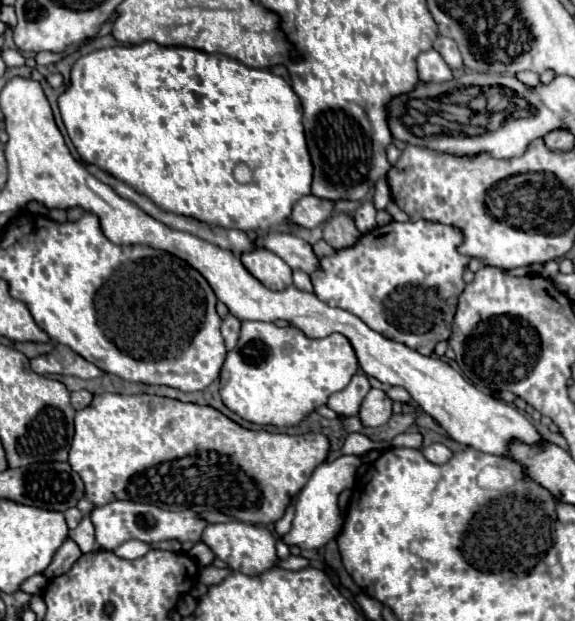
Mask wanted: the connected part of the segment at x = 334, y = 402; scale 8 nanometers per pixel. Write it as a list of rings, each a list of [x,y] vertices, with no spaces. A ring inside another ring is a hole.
[[[354,375],[350,385],[338,393],[332,393],[328,399],[328,407],[338,415],[358,415],[358,409],[370,391],[370,383],[366,375]]]

